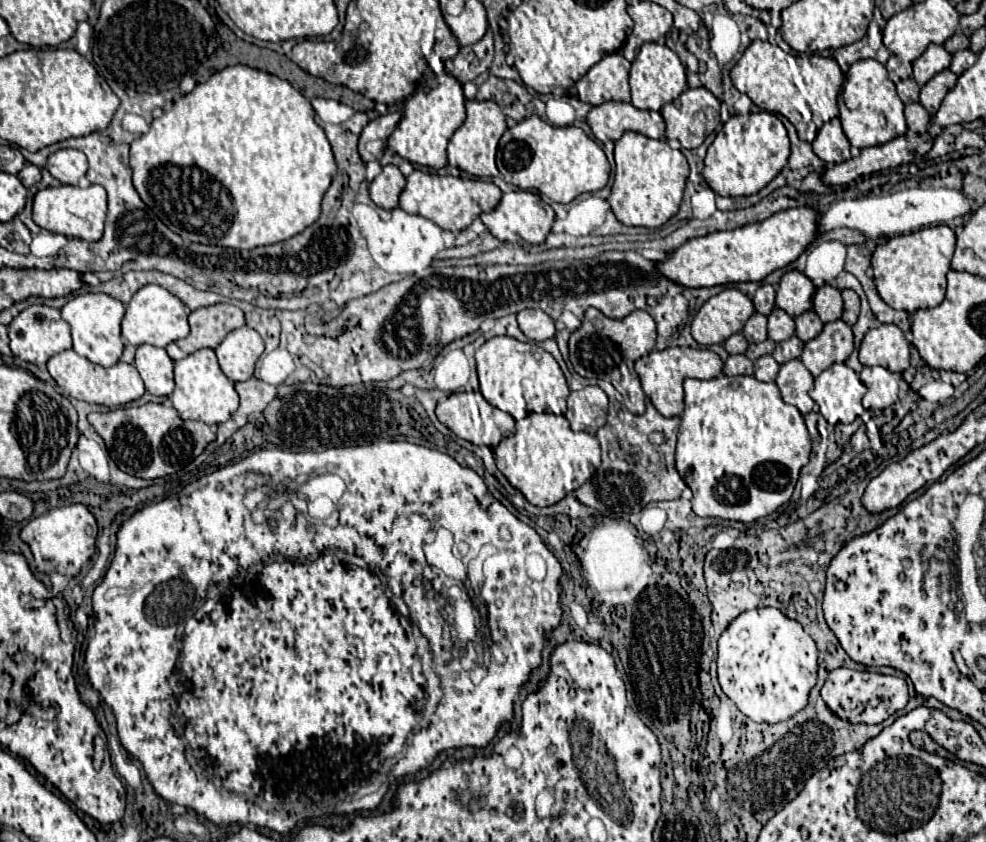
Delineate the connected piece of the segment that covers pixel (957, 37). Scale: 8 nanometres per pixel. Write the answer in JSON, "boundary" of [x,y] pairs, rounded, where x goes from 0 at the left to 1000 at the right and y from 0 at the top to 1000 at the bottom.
{"boundary":[[[971,37],[965,46],[960,46],[958,49],[958,53],[956,53],[962,63],[969,63],[969,61],[975,61],[975,58],[983,58],[983,44],[981,42],[977,42],[975,37]]]}

